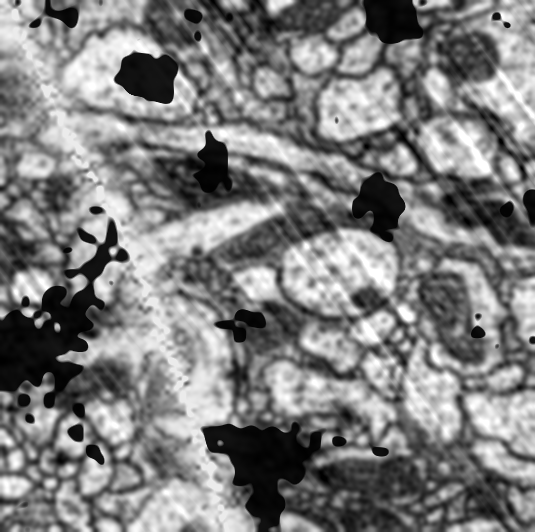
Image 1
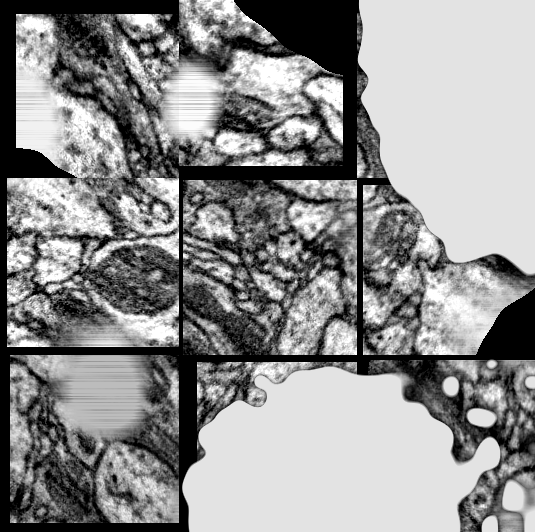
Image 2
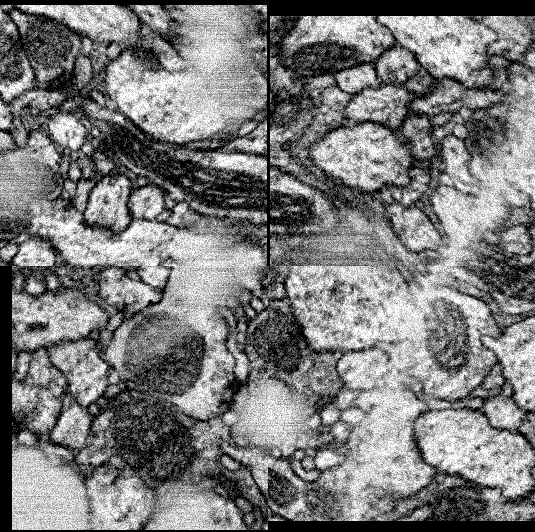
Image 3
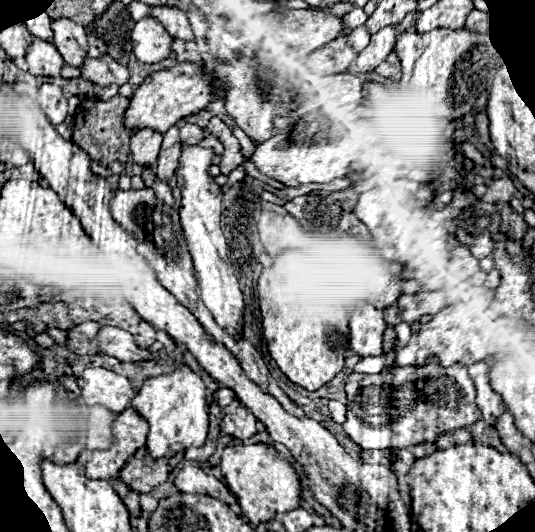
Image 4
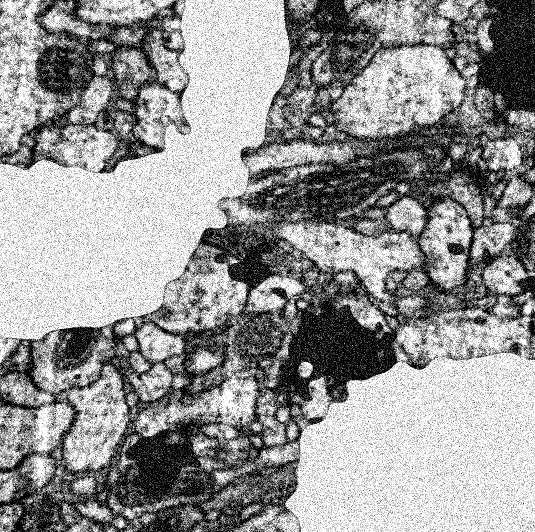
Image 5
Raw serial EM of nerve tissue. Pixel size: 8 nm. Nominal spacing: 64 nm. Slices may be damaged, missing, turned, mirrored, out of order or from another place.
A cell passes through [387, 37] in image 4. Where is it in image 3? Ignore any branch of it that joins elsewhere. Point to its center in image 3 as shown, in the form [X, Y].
[72, 431]

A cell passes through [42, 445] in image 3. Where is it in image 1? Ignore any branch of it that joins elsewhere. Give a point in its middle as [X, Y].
[168, 523]

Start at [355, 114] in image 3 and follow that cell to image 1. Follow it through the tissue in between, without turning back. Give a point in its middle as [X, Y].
[360, 55]

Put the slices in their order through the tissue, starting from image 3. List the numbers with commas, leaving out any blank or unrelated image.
3, 2, 5, 1, 4

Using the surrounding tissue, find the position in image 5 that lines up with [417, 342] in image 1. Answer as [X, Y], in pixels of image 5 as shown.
[112, 355]

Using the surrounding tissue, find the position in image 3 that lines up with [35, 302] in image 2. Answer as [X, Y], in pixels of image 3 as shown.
[100, 431]

